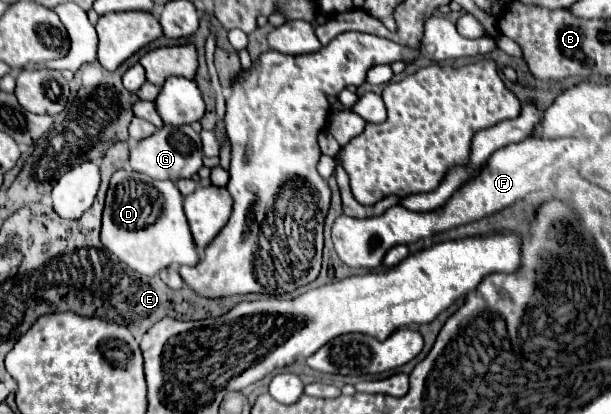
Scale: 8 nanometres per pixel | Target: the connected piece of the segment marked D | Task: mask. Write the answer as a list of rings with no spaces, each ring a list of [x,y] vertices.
[[[116,170],[106,194],[100,232],[102,244],[126,266],[144,276],[154,276],[170,264],[198,264],[200,252],[192,240],[182,200],[184,198],[172,180],[152,180],[150,176],[132,170]]]

